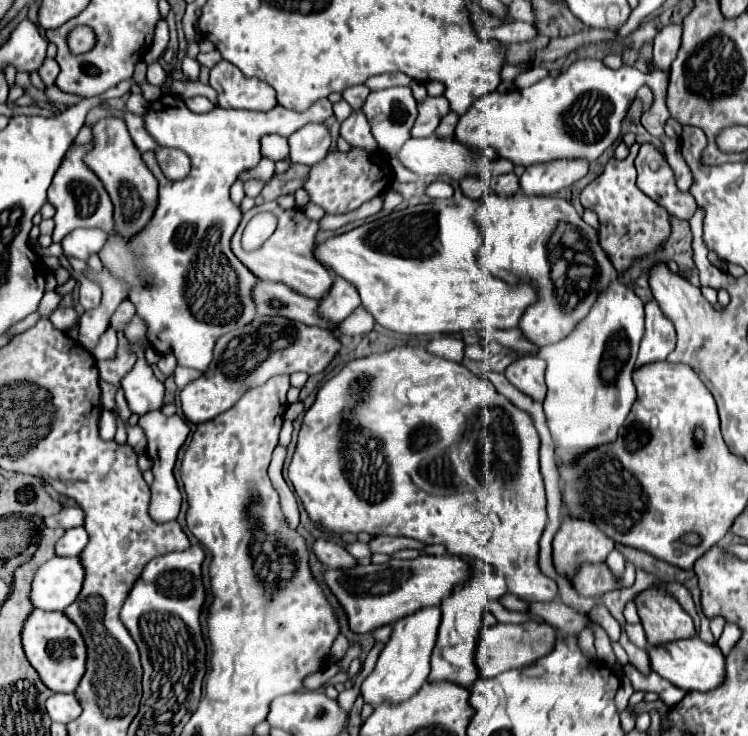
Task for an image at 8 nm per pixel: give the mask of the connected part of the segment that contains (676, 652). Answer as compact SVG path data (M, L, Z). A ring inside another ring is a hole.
M698 637L670 641L670 643L656 645L656 647L648 645L646 651L650 655L652 671L664 677L666 681L670 681L674 687L680 687L684 691L710 691L722 683L724 665L726 665L722 651L712 643L700 641Z

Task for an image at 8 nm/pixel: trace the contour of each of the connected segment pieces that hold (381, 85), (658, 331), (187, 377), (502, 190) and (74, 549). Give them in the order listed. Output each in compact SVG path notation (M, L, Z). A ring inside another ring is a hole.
M384 73L384 75L378 75L378 77L372 77L370 81L366 81L366 85L372 89L372 91L378 91L378 89L386 89L386 87L396 87L396 85L410 85L410 77L402 75L402 73Z
M656 301L646 303L644 311L646 311L646 325L644 325L644 337L640 341L636 367L642 367L654 361L664 361L676 345L674 325L662 315L660 307L656 307Z
M178 367L178 379L176 379L176 385L178 385L178 387L184 387L186 383L194 381L198 375L202 375L202 373L200 373L200 371L194 371L194 369Z
M506 173L506 175L498 175L494 177L494 181L490 183L490 189L498 195L514 195L518 193L520 185L518 185L518 177L514 173Z
M74 527L66 529L66 533L56 541L56 555L78 555L88 541L88 533L84 527Z

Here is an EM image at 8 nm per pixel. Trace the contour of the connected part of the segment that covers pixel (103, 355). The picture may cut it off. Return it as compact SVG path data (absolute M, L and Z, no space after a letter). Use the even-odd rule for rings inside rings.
M106 331L100 337L100 343L96 345L96 349L92 351L92 355L96 357L96 361L108 361L116 357L116 333L114 331Z

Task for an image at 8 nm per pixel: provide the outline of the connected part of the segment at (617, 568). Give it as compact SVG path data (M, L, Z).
M614 549L610 555L608 555L608 559L606 559L606 563L608 563L608 567L616 573L616 575L620 575L622 571L624 571L624 555L618 551L618 549Z

